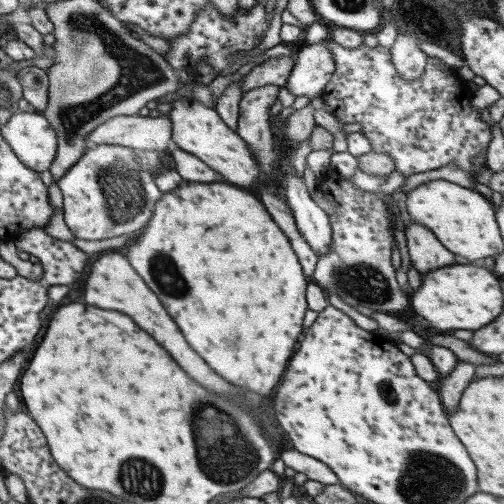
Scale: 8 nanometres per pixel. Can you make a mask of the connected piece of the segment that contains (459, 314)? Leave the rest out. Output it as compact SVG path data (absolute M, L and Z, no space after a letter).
M451 264L420 276L417 290L410 291L408 301L415 315L425 318L430 326L443 330L477 330L499 316L503 297L497 278L485 268L471 264Z

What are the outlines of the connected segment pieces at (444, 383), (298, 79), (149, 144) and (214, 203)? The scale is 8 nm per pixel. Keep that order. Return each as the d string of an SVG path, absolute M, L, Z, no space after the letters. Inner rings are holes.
M458 360L447 376L438 379L437 393L447 414L455 410L462 390L474 378L475 367L472 363Z
M323 41L305 44L295 51L294 64L284 86L295 98L305 96L311 99L326 87L335 71L335 64Z
M117 116L98 124L84 138L85 144L119 145L134 150L175 148L171 144L171 125L166 116Z
M222 180L212 183L182 181L175 189L161 193L159 200L155 201L149 222L140 228L138 237L129 239L119 251L128 260L131 268L145 280L145 284L151 288L151 292L155 292L159 302L167 308L167 314L175 320L185 342L209 364L211 370L215 370L215 374L219 374L221 378L225 378L231 384L237 384L251 392L267 396L267 394L273 394L273 390L287 366L287 360L293 354L293 344L295 344L297 336L301 334L303 326L301 320L307 310L305 291L308 282L305 281L305 276L299 268L300 264L289 246L290 242L287 242L287 237L283 236L281 230L275 226L275 222L269 216L264 204L245 189Z

